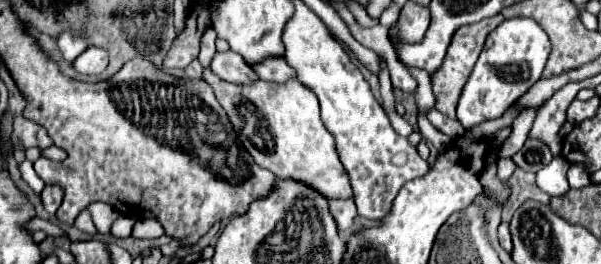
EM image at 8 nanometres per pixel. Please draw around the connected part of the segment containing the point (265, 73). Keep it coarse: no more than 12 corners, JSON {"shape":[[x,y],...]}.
{"shape":[[285,58],[253,66],[265,82],[285,84],[295,78]]}

